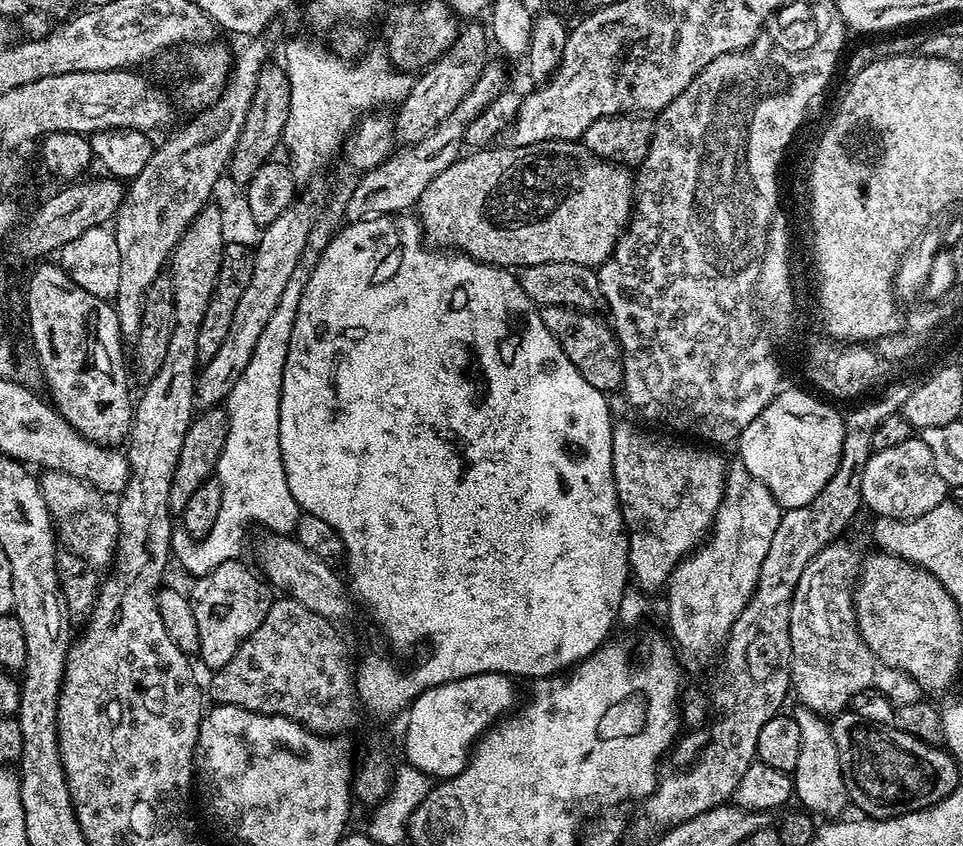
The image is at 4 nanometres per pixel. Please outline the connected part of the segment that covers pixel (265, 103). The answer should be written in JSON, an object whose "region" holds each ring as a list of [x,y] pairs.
{"region":[[[269,62],[258,70],[258,90],[252,95],[252,105],[246,114],[246,122],[242,126],[242,134],[232,151],[230,175],[235,182],[248,185],[250,178],[267,160],[273,159],[272,152],[281,147],[281,136],[290,115],[290,78],[283,63]]]}

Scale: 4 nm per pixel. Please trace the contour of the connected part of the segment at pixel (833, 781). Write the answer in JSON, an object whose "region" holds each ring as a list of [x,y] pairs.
{"region":[[[803,706],[794,715],[798,722],[798,734],[802,734],[802,751],[798,754],[798,766],[794,773],[794,796],[814,816],[841,817],[844,807],[849,807],[848,791],[844,785],[842,762],[838,762],[838,746],[834,746],[831,723],[823,715]]]}

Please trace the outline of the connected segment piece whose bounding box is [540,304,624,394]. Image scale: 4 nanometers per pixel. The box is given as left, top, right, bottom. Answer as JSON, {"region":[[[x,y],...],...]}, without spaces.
{"region":[[[545,304],[540,308],[540,317],[546,330],[554,334],[558,346],[574,362],[574,370],[594,386],[594,390],[605,394],[619,389],[624,383],[624,352],[620,348],[615,331],[607,319],[604,320],[595,311],[579,312],[576,308],[566,306],[554,306]]]}

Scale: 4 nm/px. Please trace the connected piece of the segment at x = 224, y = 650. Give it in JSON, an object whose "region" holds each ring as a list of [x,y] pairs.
{"region":[[[234,558],[230,562],[222,562],[222,566],[210,570],[210,574],[199,577],[193,583],[196,585],[190,591],[190,603],[194,610],[194,622],[198,622],[198,659],[208,670],[226,666],[226,662],[234,658],[238,646],[242,646],[242,642],[258,630],[262,618],[266,618],[270,603],[269,589],[265,581],[253,572]]]}

